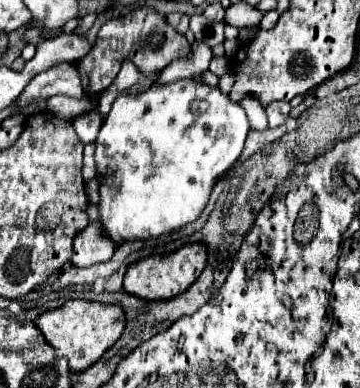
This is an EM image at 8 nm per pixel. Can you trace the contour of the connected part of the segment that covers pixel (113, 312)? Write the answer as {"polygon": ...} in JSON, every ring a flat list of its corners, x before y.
{"polygon":[[70,300,56,310,48,310,36,318,36,326,42,330,46,342,54,348,56,356,66,358,74,372,90,368,100,356,114,346,126,326,126,314,120,304,102,304,88,300]]}

